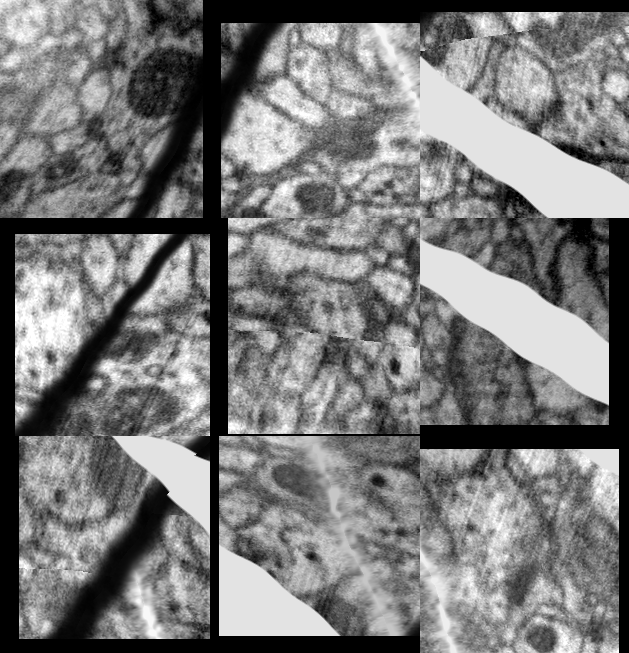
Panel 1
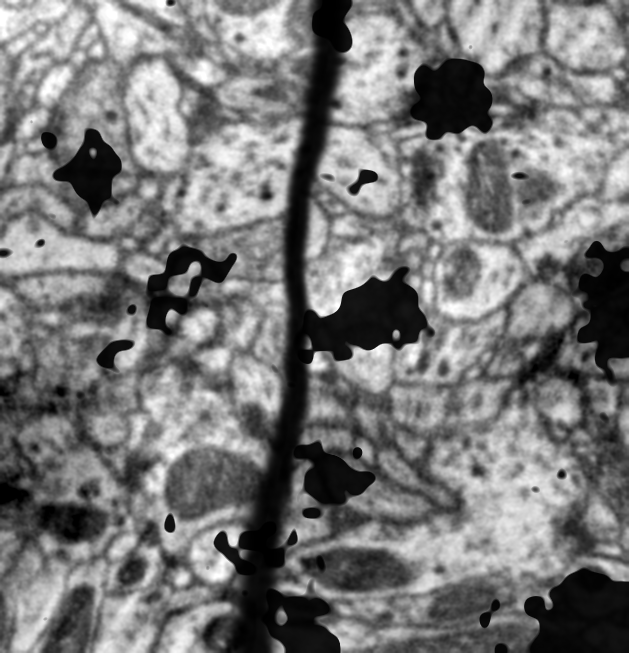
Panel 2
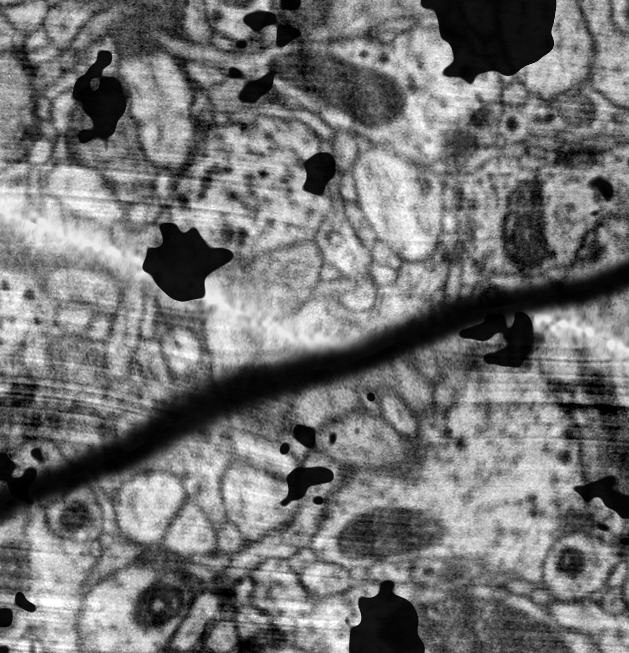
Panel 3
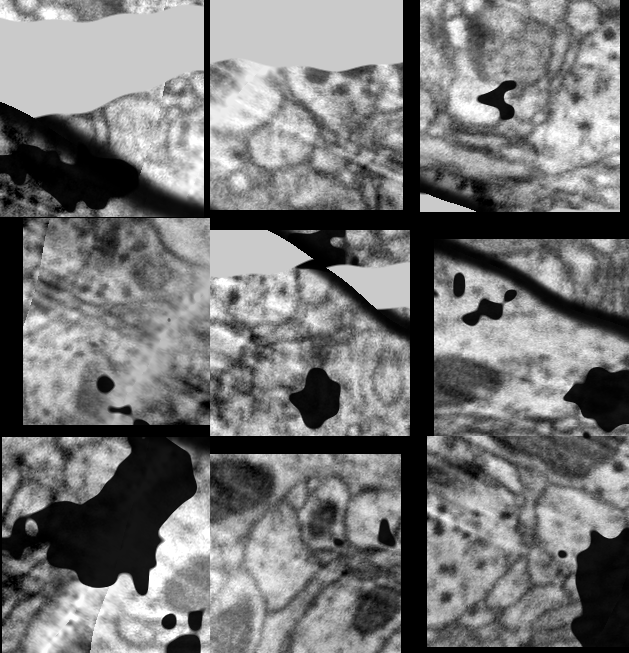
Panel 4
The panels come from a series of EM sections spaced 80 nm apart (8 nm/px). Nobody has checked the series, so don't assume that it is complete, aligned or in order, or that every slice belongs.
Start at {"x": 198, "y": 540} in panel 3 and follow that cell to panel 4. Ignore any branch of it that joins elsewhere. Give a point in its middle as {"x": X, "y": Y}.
{"x": 29, "y": 507}

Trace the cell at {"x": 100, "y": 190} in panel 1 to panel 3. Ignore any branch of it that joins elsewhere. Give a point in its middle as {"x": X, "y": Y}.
{"x": 58, "y": 573}

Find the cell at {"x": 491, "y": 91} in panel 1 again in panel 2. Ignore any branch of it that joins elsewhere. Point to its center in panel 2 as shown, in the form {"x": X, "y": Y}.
{"x": 428, "y": 350}

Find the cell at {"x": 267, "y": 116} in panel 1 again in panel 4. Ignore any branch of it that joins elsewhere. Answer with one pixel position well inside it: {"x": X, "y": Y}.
{"x": 99, "y": 472}

